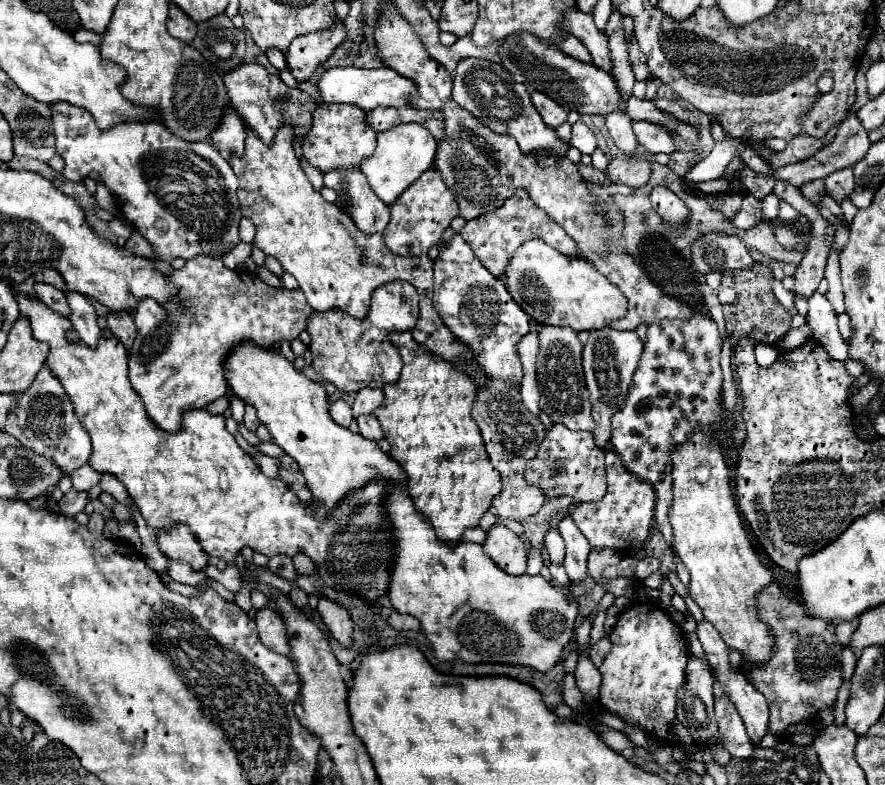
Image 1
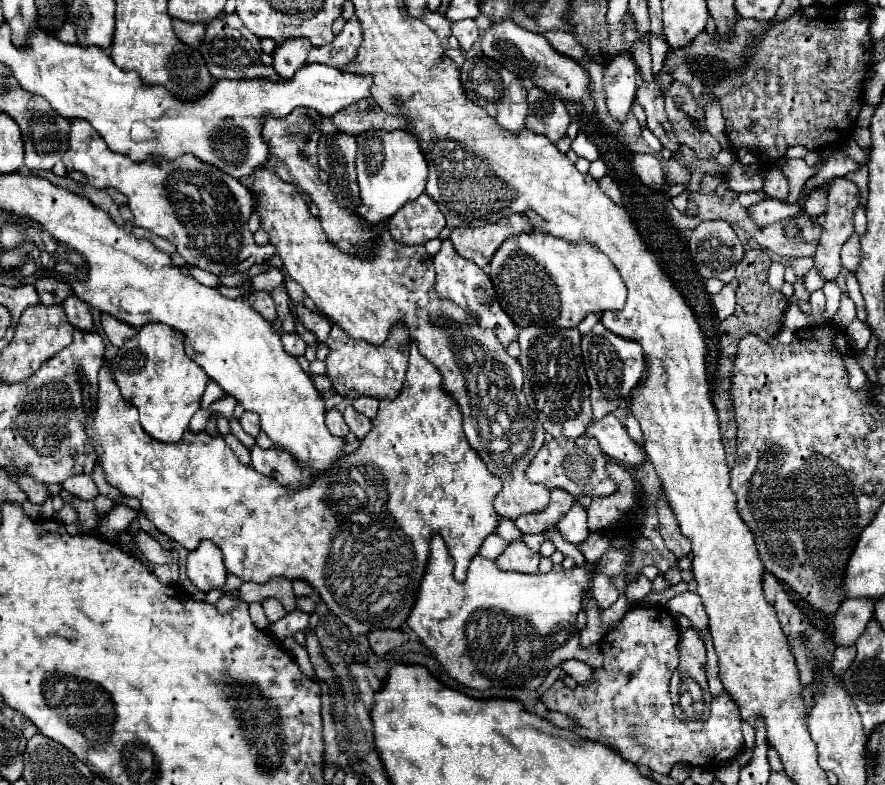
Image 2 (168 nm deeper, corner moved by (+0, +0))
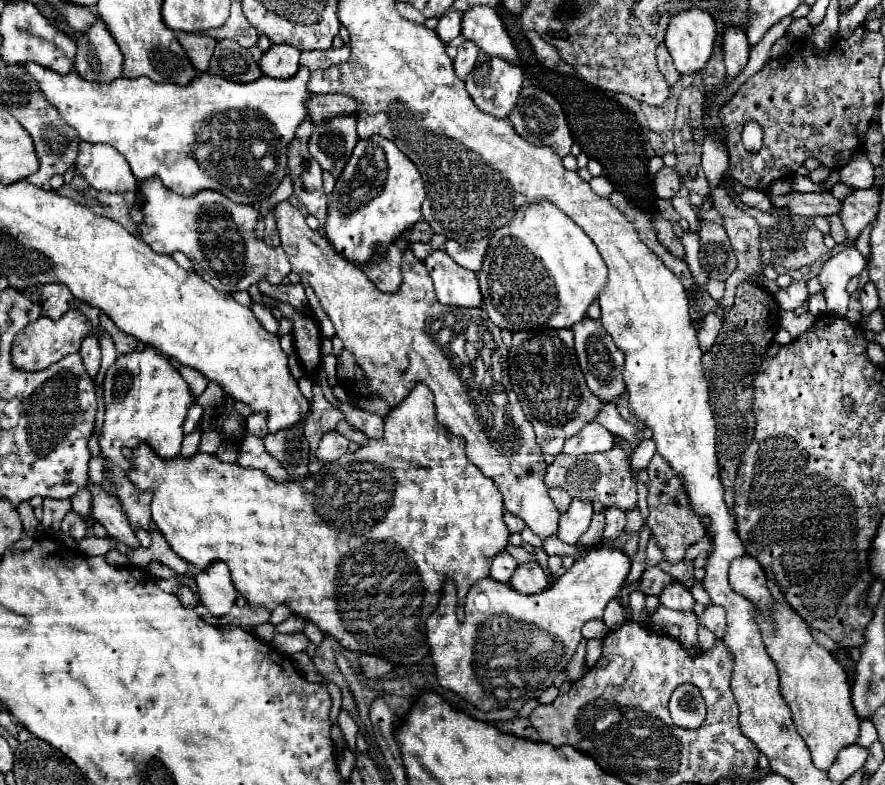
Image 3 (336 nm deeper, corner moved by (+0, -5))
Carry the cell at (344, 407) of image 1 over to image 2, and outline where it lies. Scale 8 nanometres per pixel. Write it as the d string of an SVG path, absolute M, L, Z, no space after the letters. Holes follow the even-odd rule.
M333 408L325 414L325 422L327 422L327 428L329 428L331 434L341 436L341 438L345 438L349 434L349 426L345 424L345 420L343 420L343 416L337 408Z

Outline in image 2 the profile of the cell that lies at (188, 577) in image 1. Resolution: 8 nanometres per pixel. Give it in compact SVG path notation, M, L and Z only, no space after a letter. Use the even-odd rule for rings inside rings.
M139 532L137 544L139 544L141 552L147 556L147 560L151 560L153 564L171 564L171 562L173 562L173 550L165 550L165 548L163 548L157 540L153 540L149 534Z

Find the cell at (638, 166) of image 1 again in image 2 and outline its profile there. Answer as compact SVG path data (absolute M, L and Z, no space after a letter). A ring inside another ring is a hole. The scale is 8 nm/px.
M633 154L631 168L633 168L633 174L649 188L659 188L665 180L663 164L653 154Z

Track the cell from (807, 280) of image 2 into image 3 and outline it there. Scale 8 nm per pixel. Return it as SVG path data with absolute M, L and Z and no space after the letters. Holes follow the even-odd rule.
M845 247L839 255L833 255L819 273L819 281L825 289L827 299L827 313L833 313L839 317L847 314L849 305L849 293L847 283L857 277L865 269L865 259L855 247Z

